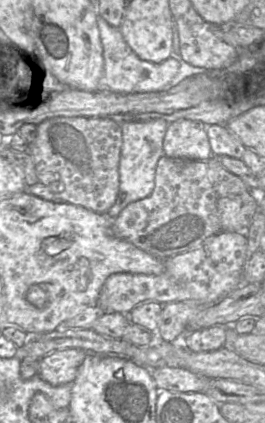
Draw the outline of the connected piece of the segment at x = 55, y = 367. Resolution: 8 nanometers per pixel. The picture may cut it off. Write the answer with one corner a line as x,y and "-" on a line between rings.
77,348
52,352
39,360
37,375
52,386
72,384
86,356
87,352

